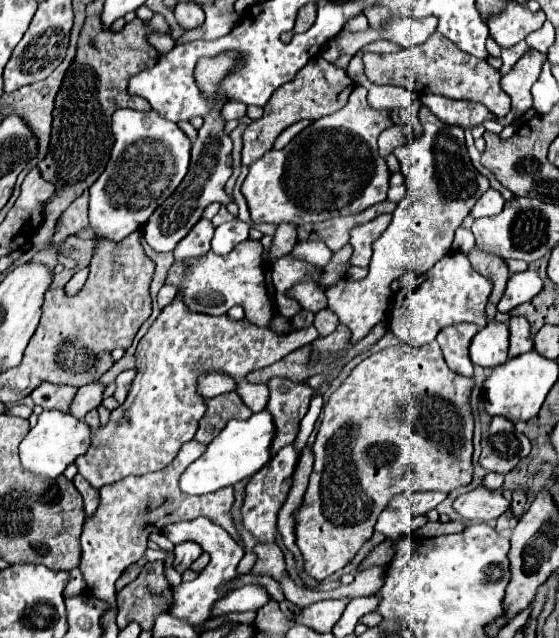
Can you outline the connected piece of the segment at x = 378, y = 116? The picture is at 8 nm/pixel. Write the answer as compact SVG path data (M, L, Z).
M356 85L347 104L339 112L315 120L309 128L297 134L283 150L269 150L249 166L249 174L243 182L241 192L247 198L249 212L255 224L291 222L299 226L299 224L323 222L337 216L357 214L387 198L389 168L377 152L377 138L393 122L389 120L385 110L373 110L367 104L365 96L367 96L367 90L363 86Z

